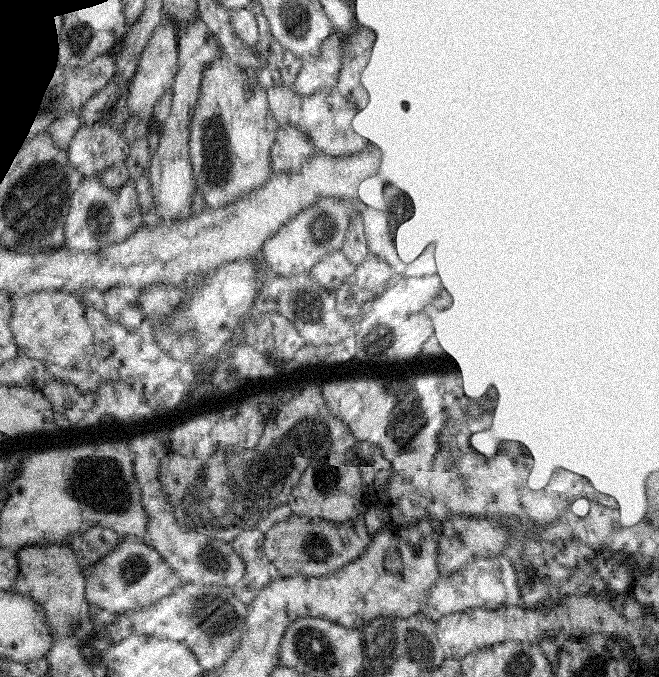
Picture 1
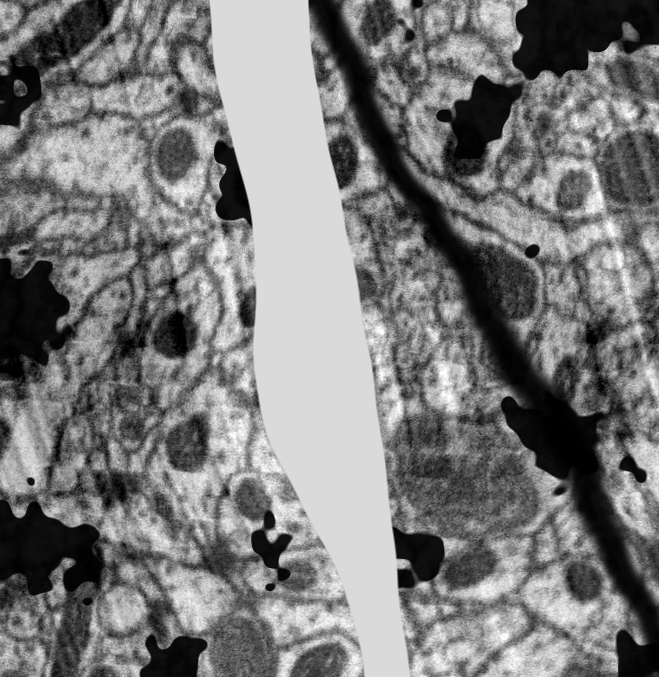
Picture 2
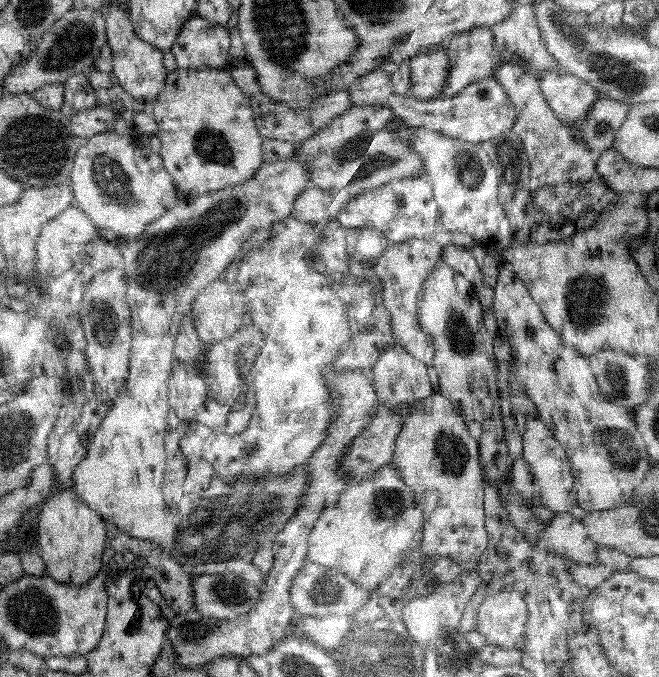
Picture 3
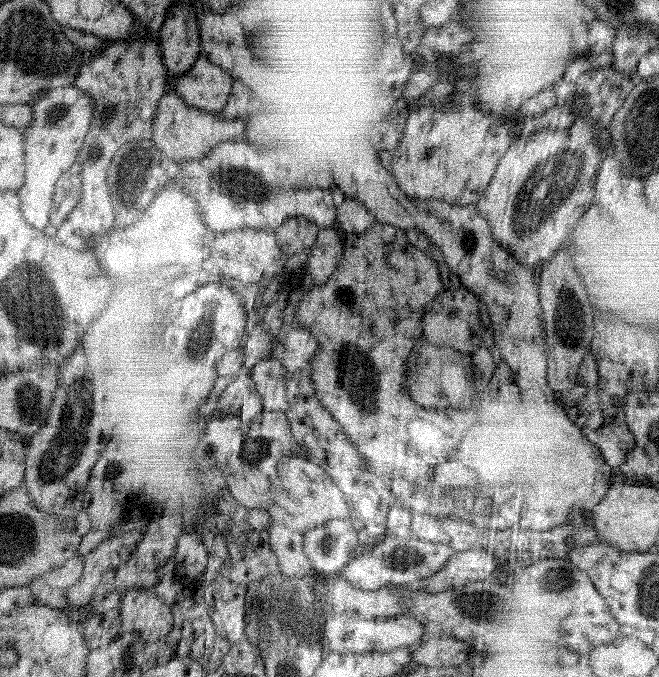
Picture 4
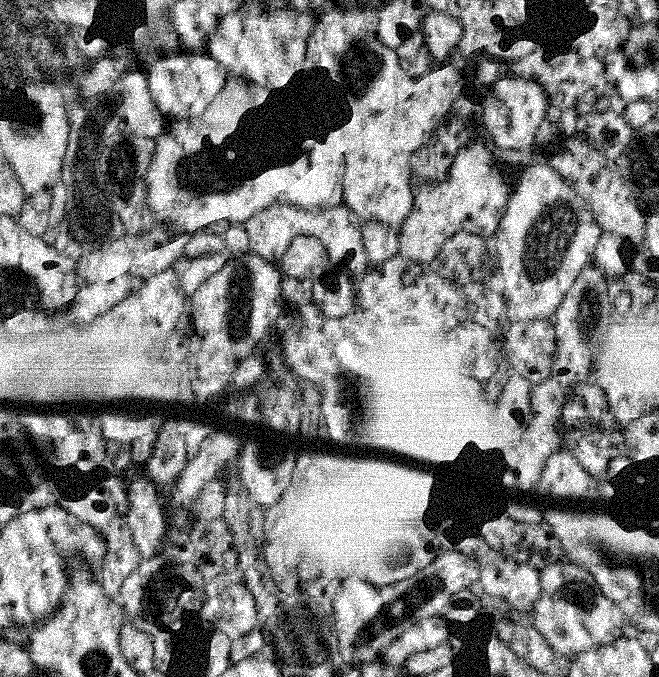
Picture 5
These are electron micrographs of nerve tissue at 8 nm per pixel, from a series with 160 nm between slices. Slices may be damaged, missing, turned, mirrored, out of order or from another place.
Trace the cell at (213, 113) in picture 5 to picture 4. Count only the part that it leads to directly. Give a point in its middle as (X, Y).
(242, 102)

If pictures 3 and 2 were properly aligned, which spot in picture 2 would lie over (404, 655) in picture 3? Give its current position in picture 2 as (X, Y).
(223, 639)

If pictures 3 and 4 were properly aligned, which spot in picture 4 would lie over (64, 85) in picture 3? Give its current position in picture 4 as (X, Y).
(637, 49)

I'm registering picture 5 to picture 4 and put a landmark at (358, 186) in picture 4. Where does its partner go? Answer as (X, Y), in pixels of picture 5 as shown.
(380, 205)

